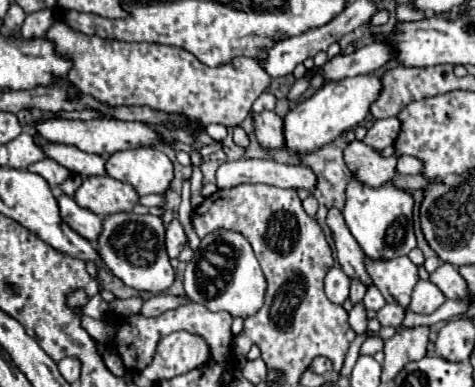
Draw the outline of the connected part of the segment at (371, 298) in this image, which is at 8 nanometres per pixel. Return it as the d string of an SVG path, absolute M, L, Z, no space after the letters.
M374 285L367 289L363 302L367 309L372 309L375 311L378 311L386 304L386 301L383 298L382 294Z

